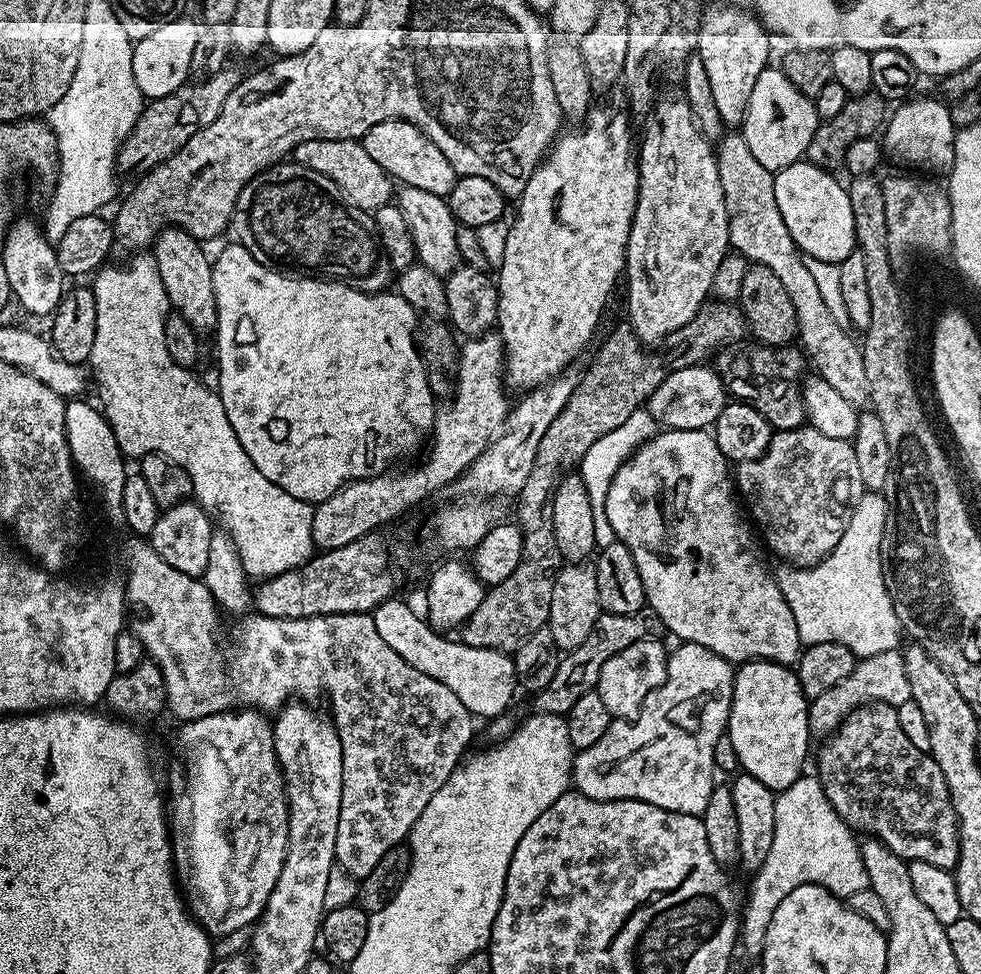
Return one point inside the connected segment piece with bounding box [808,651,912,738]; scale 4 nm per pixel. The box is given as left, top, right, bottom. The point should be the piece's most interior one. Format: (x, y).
(881, 678)

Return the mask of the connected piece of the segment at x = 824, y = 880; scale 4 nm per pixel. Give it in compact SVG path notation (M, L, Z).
M801 774L789 788L776 796L774 806L774 842L770 842L770 854L766 854L766 862L755 869L752 885L748 888L748 901L742 904L742 931L738 937L742 952L753 958L764 951L766 930L770 926L770 918L774 918L774 910L778 910L778 902L790 894L790 890L798 890L798 886L817 884L834 895L846 898L850 894L858 894L858 890L866 890L868 879L866 868L862 866L862 854L853 829L830 806L830 798L826 798L826 790L822 790L819 775Z

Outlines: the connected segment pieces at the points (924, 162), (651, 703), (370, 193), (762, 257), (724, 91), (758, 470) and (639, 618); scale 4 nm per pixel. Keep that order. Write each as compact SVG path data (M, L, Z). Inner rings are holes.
M924 96L921 100L909 98L899 105L900 108L887 117L886 123L882 128L882 152L885 157L888 156L896 164L901 164L901 169L915 170L920 174L932 174L928 172L941 172L947 174L952 170L952 163L956 157L956 134L957 129L952 121L952 109L943 99L931 100L930 97Z
M683 642L675 646L676 652L674 648L668 658L668 669L662 686L649 694L634 719L613 719L606 734L602 734L594 746L579 749L575 753L572 762L575 791L591 800L645 800L650 802L650 806L662 806L662 810L703 816L714 787L714 746L718 738L725 735L728 727L736 673L726 658L706 650L706 646Z
M311 140L302 142L292 151L295 163L314 169L318 174L330 178L334 186L344 195L344 201L369 214L389 203L394 196L394 181L370 154L366 154L363 143L354 140Z
M725 131L715 153L728 211L729 245L745 260L766 266L766 270L774 270L778 282L782 282L786 294L790 294L790 302L794 302L798 344L811 367L812 364L816 367L813 368L815 375L830 382L846 402L863 405L862 402L868 400L868 383L861 345L857 337L855 340L851 336L853 333L830 314L817 283L803 265L803 255L790 238L790 230L786 230L786 222L782 222L778 202L774 199L774 173L766 170L766 166L750 154L750 146L746 146L746 138L739 131Z
M712 4L703 9L700 21L696 52L702 58L702 66L706 66L706 75L714 89L714 102L718 105L718 114L722 114L725 126L743 125L754 82L758 82L758 74L762 74L762 70L770 64L770 33L759 19L749 12L731 8L728 4Z
M811 426L773 431L772 440L761 457L735 465L734 484L767 551L784 560L780 562L785 565L797 568L809 568L817 564L834 550L834 546L838 546L842 530L848 525L846 508L840 504L847 505L853 499L852 492L859 493L864 488L862 474L858 474L858 458L854 458L851 443L829 438Z
M645 606L642 610L632 614L614 614L603 611L594 627L590 630L589 637L582 642L582 645L574 651L565 653L558 664L558 669L554 672L554 677L550 678L550 685L544 687L542 691L533 695L533 709L536 712L558 713L565 715L582 694L586 694L595 689L598 678L601 676L601 668L616 653L630 646L636 641L644 639L665 639L668 631L662 618L652 608Z

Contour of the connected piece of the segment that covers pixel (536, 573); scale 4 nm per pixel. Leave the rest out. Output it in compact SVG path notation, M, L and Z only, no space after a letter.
M719 298L702 305L694 314L694 318L690 318L690 322L686 322L686 326L674 330L663 340L658 350L649 350L642 346L631 327L623 327L616 328L609 334L604 345L597 350L592 365L585 370L584 377L581 375L577 379L574 394L570 394L570 402L566 402L562 414L558 414L558 418L554 418L554 422L550 422L550 430L546 430L546 434L542 434L542 442L538 444L538 454L534 458L534 467L530 469L530 478L526 478L526 486L522 486L522 490L514 500L516 503L514 520L519 524L520 533L524 539L522 558L514 570L514 574L510 574L510 578L506 578L506 582L498 582L485 591L482 606L478 606L478 610L474 610L474 614L470 614L470 618L459 629L458 639L461 644L512 654L523 640L530 638L530 634L534 634L539 628L547 625L554 578L560 573L562 567L558 541L554 539L554 518L552 517L554 490L560 485L562 478L569 475L579 465L586 450L590 450L590 446L594 446L594 442L598 442L598 438L602 438L602 434L610 434L610 430L622 426L622 422L626 422L626 418L630 418L630 414L645 407L648 399L654 394L654 390L658 390L658 386L662 386L662 382L671 372L677 372L683 368L695 368L701 362L707 361L704 359L708 355L711 357L713 354L719 353L725 346L732 346L743 341L746 336L744 313L735 303Z

